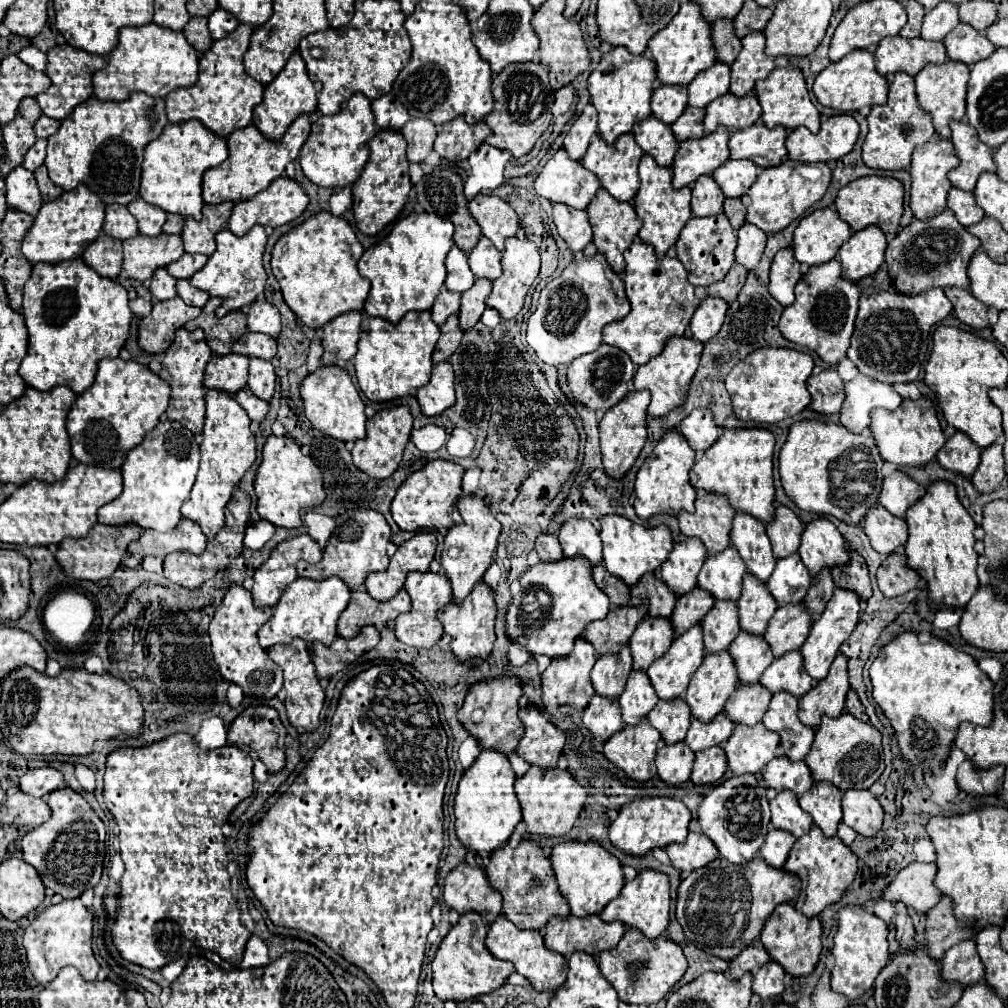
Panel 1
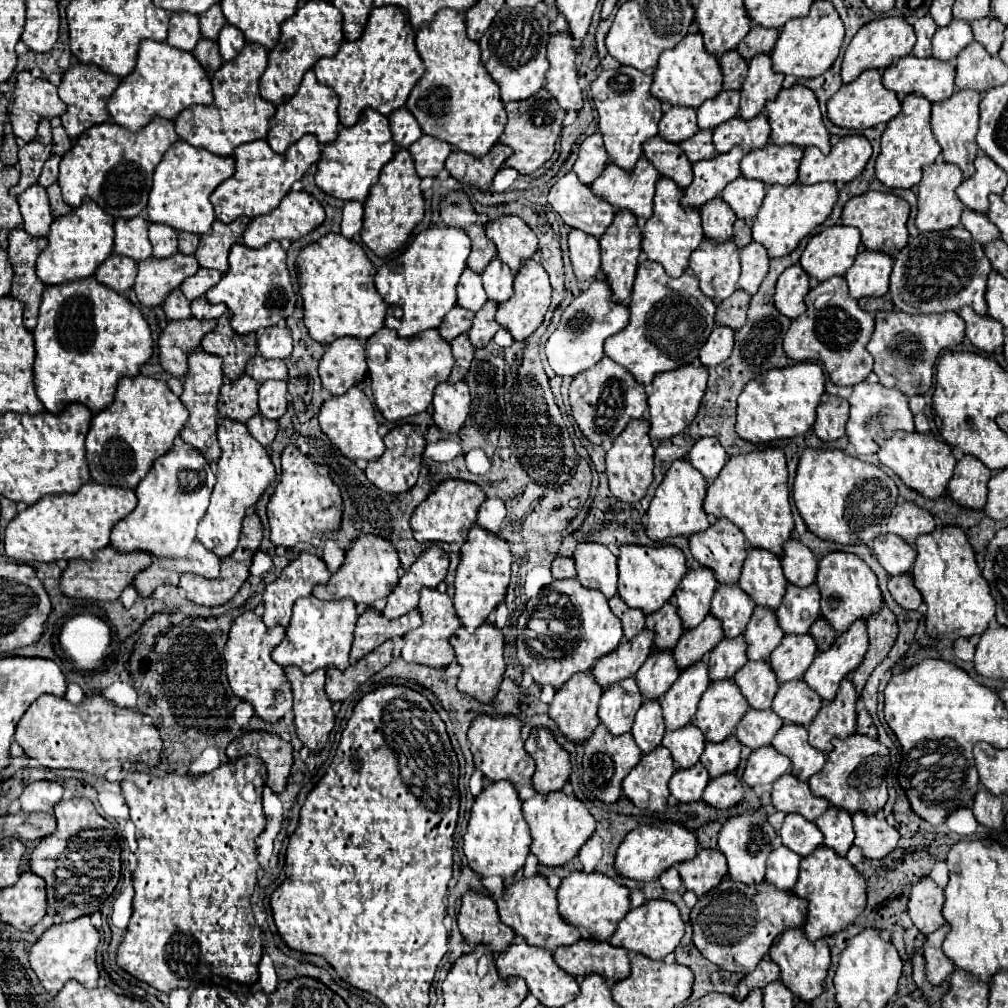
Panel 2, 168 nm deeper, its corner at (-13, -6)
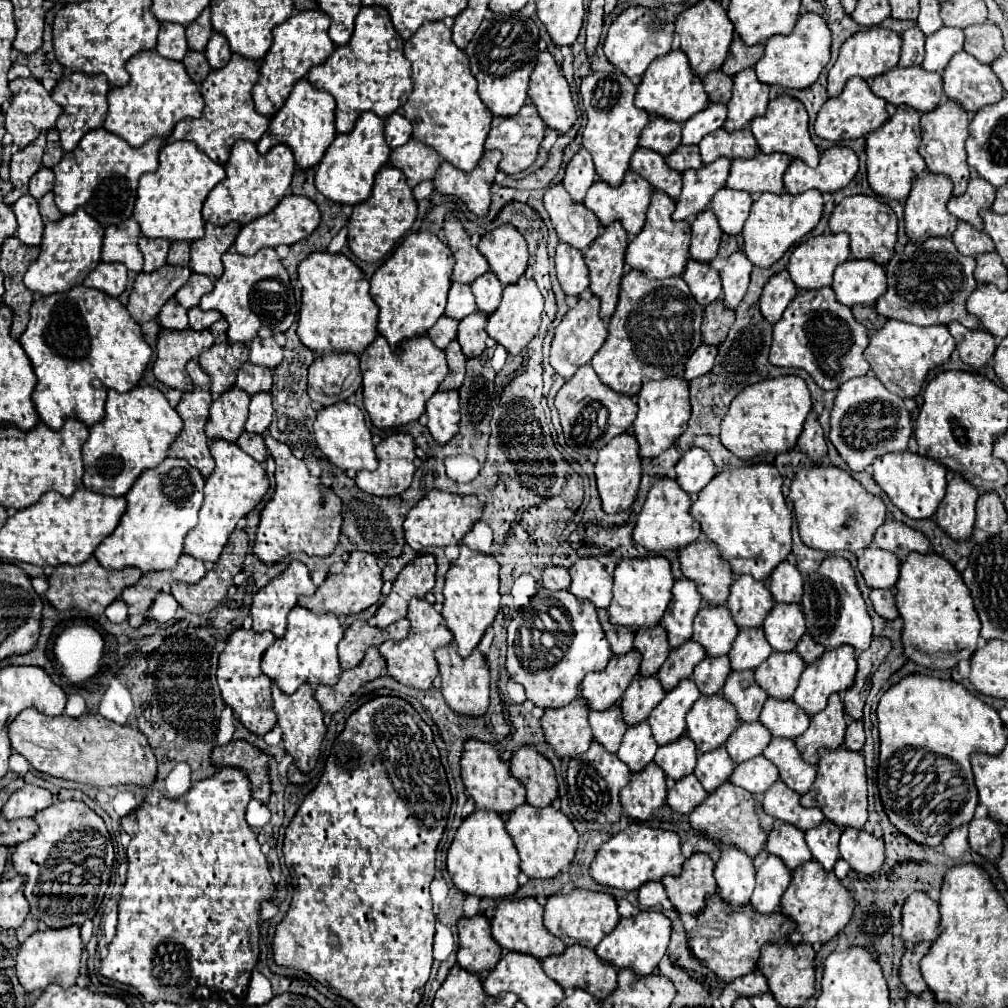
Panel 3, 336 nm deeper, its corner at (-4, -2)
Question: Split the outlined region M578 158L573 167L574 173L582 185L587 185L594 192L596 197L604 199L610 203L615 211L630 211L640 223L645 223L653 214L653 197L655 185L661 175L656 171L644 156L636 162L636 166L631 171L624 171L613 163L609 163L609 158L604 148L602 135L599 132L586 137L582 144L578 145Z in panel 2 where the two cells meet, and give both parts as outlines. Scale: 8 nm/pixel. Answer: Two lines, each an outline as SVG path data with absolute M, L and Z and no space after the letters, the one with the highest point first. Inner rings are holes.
M599 132L589 135L577 148L578 158L573 165L574 173L582 185L591 187L609 164L602 135Z
M644 156L636 162L636 166L631 171L624 171L613 163L607 164L598 179L594 180L590 189L596 197L604 199L610 203L615 211L630 211L640 223L645 223L653 214L653 197L655 194L655 185L661 175L656 171Z

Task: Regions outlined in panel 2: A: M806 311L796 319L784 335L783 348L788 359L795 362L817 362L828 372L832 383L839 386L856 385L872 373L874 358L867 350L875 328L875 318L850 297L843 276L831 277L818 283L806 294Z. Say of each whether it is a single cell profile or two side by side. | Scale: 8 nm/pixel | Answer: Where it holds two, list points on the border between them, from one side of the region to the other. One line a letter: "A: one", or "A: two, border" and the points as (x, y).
A: one

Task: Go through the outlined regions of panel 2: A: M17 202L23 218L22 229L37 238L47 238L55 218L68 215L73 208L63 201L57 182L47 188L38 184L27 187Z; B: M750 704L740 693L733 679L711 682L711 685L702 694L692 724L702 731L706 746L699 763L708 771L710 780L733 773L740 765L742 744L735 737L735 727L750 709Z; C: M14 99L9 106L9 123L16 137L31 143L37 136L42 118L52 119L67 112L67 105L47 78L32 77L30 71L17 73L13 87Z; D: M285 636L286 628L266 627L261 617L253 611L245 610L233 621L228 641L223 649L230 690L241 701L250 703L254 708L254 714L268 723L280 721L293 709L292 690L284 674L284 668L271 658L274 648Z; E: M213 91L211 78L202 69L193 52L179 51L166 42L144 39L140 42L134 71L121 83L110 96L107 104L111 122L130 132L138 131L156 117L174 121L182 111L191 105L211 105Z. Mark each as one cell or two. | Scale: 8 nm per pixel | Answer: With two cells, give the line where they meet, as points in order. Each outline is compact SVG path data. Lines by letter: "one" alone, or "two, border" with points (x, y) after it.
A: two, border (46, 188), (50, 214), (54, 218)
B: two, border (733, 733), (722, 742), (707, 742)
C: one
D: one
E: one

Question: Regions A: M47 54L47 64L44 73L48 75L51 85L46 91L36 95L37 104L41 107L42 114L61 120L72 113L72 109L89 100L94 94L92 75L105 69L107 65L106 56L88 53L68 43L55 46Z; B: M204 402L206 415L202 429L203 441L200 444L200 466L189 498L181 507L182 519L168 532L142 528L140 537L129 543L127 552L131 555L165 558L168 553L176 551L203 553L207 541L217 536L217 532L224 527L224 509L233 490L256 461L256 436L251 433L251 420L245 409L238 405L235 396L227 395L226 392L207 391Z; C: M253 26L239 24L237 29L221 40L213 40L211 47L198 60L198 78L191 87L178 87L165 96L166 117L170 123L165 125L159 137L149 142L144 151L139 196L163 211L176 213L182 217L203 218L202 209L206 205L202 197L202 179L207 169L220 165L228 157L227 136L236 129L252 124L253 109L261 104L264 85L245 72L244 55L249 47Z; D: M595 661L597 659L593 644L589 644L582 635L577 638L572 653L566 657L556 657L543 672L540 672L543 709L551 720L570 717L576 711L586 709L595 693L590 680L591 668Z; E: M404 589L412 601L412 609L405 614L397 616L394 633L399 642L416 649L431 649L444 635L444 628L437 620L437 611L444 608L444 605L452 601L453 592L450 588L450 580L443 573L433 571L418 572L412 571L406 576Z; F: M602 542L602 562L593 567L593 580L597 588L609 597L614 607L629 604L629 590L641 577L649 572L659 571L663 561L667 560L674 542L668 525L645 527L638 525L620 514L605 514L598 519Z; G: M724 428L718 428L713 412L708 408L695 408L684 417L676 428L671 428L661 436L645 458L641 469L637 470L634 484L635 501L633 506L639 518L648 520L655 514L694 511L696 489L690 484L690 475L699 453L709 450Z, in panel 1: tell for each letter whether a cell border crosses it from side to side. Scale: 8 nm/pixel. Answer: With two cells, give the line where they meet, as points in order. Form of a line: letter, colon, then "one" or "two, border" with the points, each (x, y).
A: one
B: two, border (182, 517), (185, 516), (196, 523), (208, 539)
C: two, border (169, 123), (181, 123), (185, 120), (196, 119), (214, 134), (226, 137)
D: one
E: one
F: two, border (603, 561), (604, 567), (610, 573), (616, 575), (630, 587)
G: two, border (677, 427), (677, 430), (688, 444), (698, 453)

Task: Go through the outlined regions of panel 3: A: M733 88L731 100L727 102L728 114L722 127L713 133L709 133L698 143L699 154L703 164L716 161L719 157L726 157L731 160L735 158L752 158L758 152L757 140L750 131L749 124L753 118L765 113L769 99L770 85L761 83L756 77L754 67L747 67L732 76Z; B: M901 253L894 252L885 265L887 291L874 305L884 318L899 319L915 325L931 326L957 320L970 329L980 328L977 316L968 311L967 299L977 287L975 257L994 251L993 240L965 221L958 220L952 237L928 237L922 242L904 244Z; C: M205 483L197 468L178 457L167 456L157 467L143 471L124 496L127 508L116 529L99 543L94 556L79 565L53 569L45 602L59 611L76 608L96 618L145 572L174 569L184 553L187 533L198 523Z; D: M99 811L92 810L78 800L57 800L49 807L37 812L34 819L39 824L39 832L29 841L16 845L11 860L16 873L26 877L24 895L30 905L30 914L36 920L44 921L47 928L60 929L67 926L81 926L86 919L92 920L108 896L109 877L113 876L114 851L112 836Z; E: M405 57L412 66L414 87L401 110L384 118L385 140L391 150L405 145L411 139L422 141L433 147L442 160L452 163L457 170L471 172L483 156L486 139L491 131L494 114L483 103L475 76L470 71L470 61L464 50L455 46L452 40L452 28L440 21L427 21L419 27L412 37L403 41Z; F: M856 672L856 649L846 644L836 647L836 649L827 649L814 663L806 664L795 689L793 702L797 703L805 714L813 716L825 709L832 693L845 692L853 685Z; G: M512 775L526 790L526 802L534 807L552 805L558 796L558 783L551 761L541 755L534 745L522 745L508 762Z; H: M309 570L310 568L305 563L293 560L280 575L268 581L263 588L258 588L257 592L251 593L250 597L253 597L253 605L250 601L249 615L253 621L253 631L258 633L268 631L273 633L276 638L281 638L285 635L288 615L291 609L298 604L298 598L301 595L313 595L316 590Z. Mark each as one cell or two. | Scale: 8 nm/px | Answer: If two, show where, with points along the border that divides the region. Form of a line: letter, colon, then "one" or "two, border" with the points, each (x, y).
A: two, border (722, 127), (729, 131), (748, 127)
B: two, border (952, 237), (954, 244), (964, 254), (974, 257)
C: two, border (94, 555), (107, 568), (120, 569), (124, 566), (132, 565), (142, 573)
D: one
E: two, border (401, 110), (401, 113), (412, 127), (412, 138)
F: one
G: one
H: one

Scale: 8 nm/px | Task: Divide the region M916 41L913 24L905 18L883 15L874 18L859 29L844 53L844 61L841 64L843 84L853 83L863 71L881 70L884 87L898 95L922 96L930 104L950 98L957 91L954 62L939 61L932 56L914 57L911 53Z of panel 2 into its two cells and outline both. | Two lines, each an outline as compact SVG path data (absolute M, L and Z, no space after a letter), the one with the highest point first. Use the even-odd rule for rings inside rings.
M880 15L874 18L866 26L862 26L858 33L854 35L844 53L844 61L841 64L841 77L843 84L853 83L863 71L886 70L897 63L897 59L906 57L912 53L917 38L913 24L907 22L905 18Z
M910 54L897 59L897 63L882 71L882 84L898 95L917 95L925 97L930 104L944 101L957 91L955 85L954 62L939 61L935 57L918 58Z

